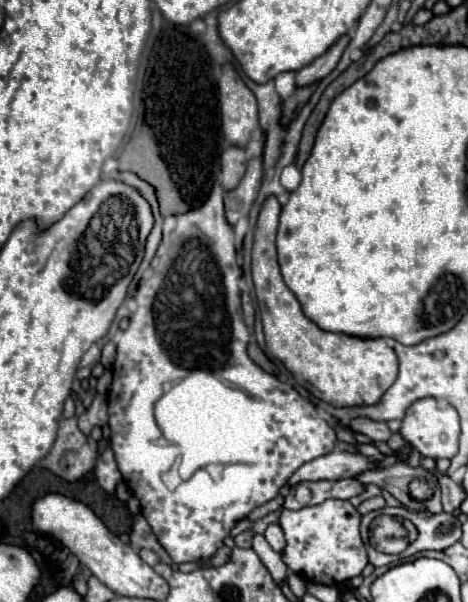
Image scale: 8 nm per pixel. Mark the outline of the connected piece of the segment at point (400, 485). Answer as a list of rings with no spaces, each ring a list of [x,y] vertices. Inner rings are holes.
[[[396,463],[392,465],[390,469],[384,469],[384,471],[374,471],[374,469],[368,469],[364,471],[362,475],[356,475],[356,479],[366,485],[366,483],[374,483],[378,487],[384,487],[386,491],[390,491],[406,509],[410,511],[424,511],[424,509],[430,509],[432,513],[440,513],[442,511],[442,505],[440,505],[440,491],[438,491],[438,483],[436,483],[436,477],[432,473],[428,473],[426,469],[422,467],[408,467],[404,463]],[[414,479],[422,479],[426,481],[432,489],[434,489],[434,495],[428,497],[426,501],[416,501],[412,499],[412,495],[408,493],[408,485],[414,481]]]

